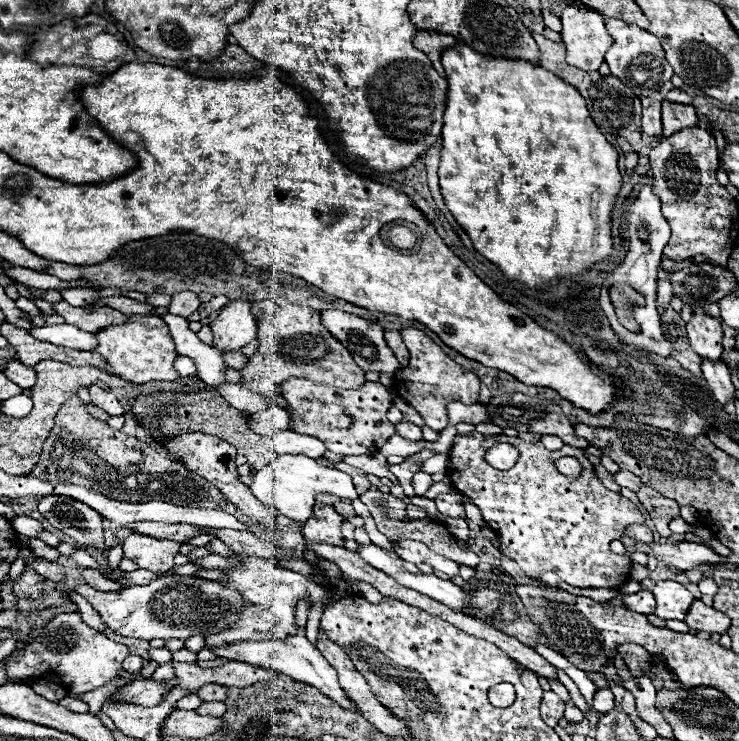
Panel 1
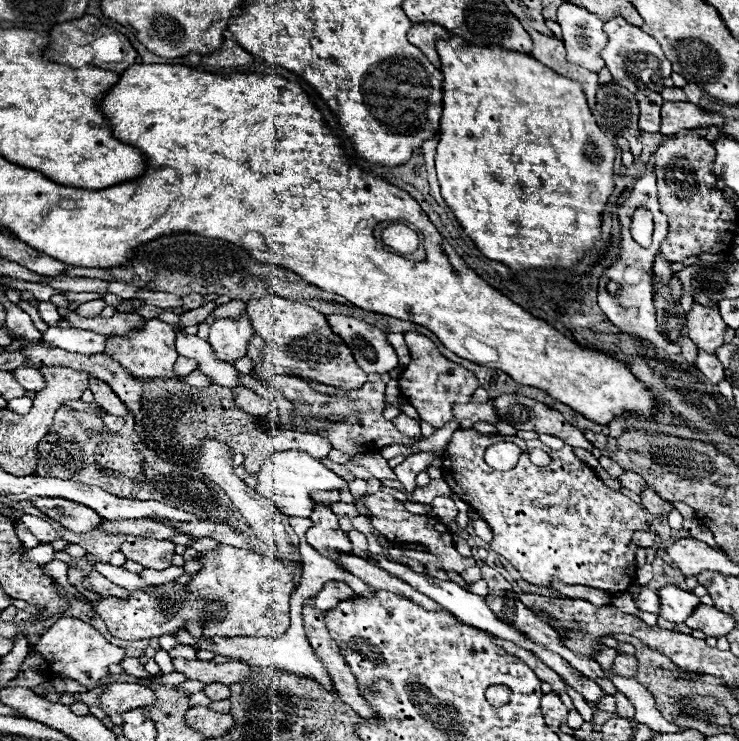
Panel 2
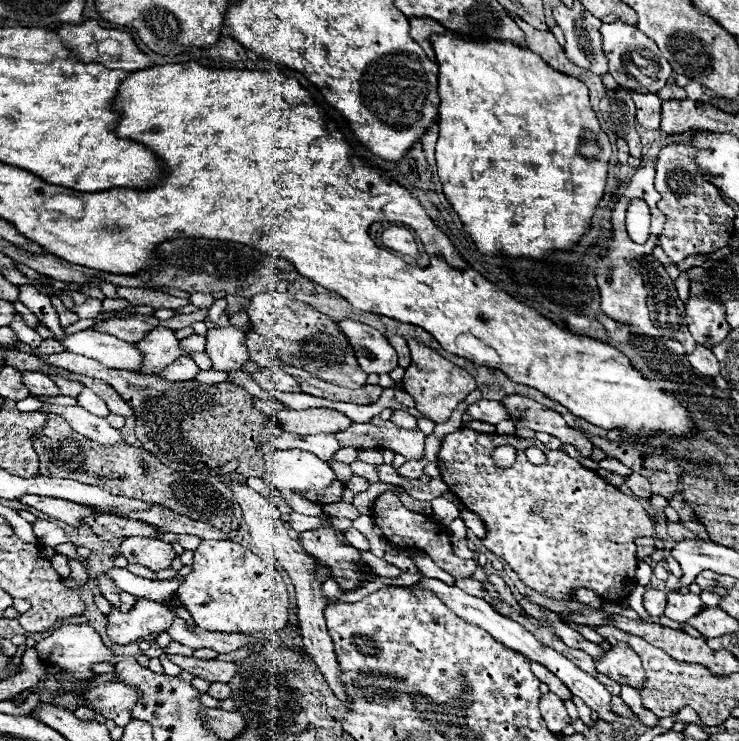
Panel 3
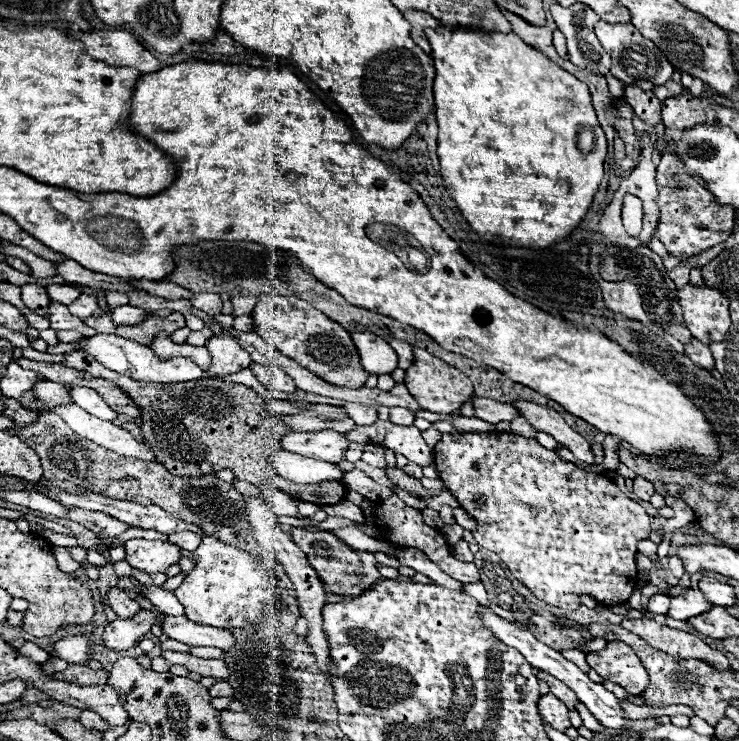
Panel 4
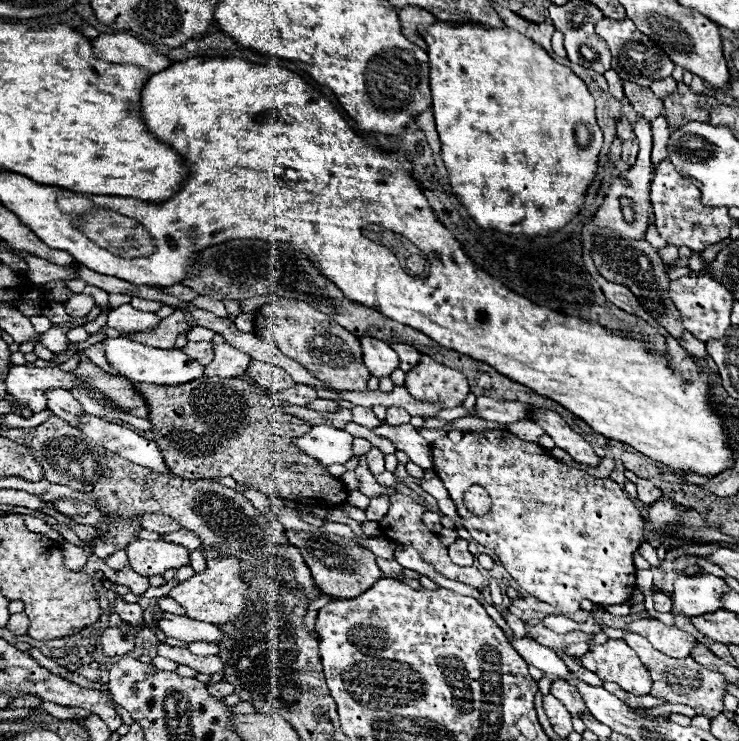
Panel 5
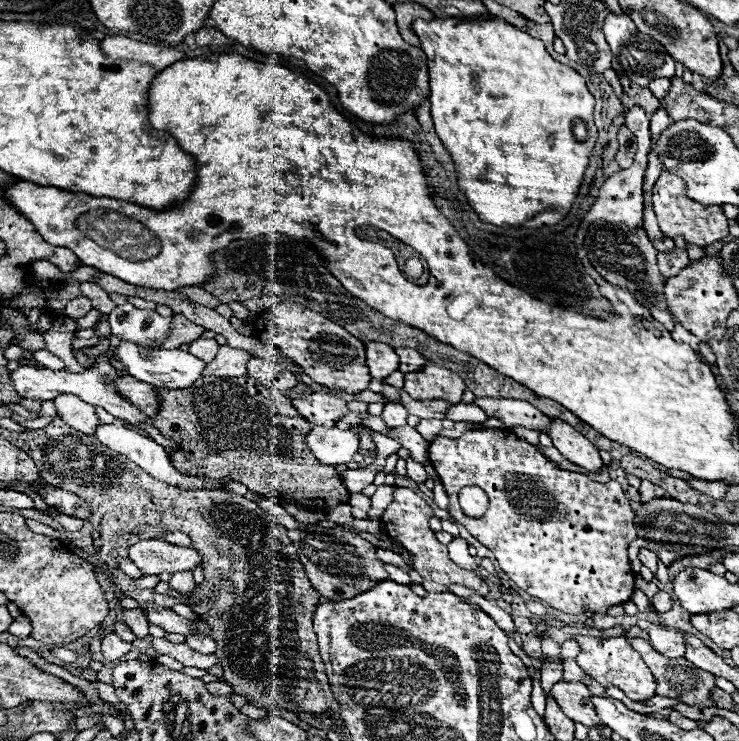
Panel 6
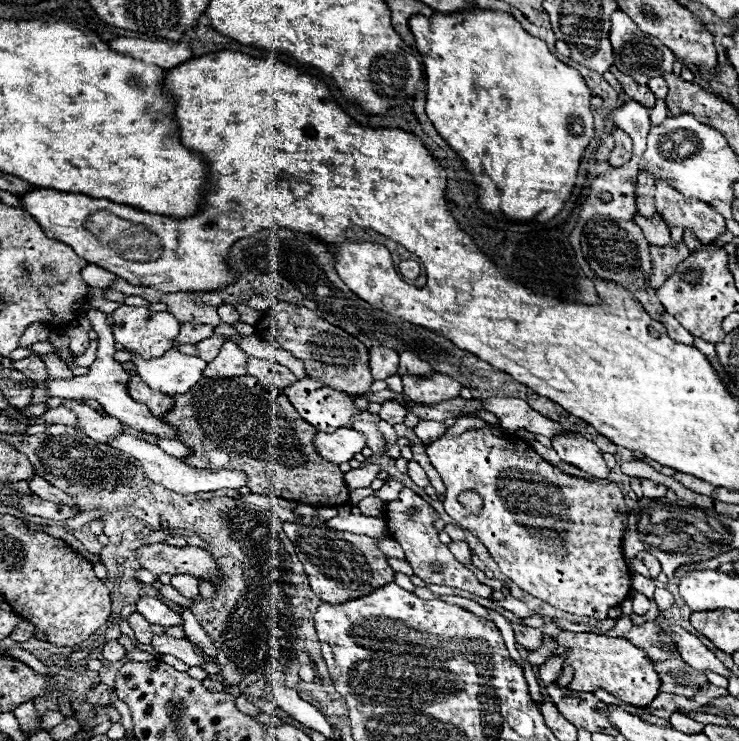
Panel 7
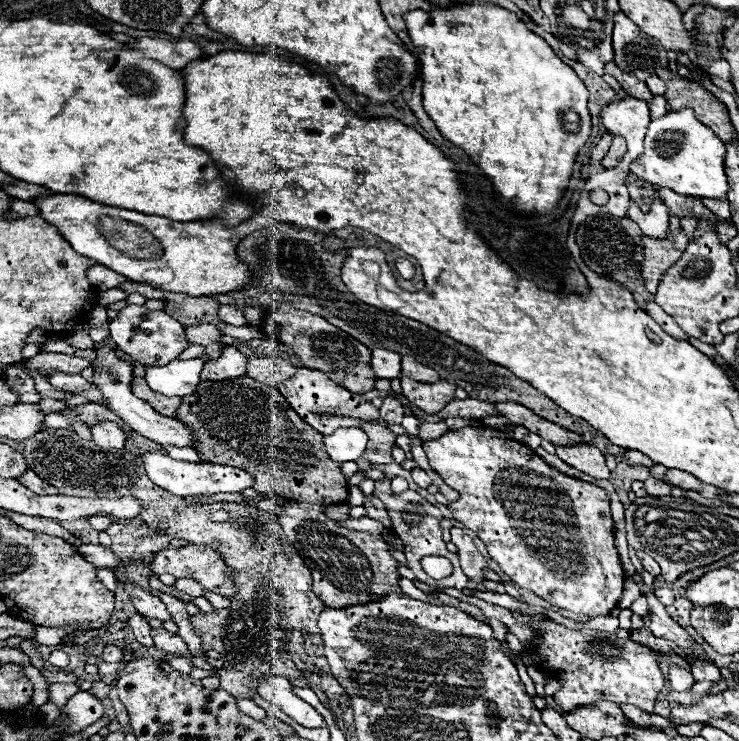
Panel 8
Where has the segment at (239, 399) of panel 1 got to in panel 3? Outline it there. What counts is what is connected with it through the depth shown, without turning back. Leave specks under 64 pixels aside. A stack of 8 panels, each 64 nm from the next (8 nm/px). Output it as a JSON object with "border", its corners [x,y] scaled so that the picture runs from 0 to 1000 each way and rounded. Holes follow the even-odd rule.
{"border":[[[371,534],[368,537],[357,537],[357,540],[344,540],[344,548],[349,553],[355,553],[357,559],[368,559],[368,561],[373,561],[384,551],[384,545]]]}

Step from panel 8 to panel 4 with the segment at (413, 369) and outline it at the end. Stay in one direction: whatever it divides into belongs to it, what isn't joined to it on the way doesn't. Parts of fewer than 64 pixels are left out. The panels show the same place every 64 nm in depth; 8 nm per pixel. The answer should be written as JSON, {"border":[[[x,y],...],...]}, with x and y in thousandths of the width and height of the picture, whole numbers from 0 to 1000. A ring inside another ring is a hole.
{"border":[[[528,459],[528,467],[539,475],[539,483],[541,483],[541,491],[539,497],[549,499],[558,494],[558,486],[560,486],[560,475],[558,475],[558,467],[544,462],[544,459]]]}

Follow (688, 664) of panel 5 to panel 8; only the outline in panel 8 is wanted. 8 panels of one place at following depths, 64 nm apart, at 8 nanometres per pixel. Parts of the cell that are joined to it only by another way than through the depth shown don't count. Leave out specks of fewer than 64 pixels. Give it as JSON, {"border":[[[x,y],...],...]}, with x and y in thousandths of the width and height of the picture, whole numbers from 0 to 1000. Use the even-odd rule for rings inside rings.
{"border":[[[907,899],[904,923],[909,926],[912,934],[931,934],[936,928],[936,923],[939,923],[936,907],[928,904],[928,901],[920,901],[920,899]]]}

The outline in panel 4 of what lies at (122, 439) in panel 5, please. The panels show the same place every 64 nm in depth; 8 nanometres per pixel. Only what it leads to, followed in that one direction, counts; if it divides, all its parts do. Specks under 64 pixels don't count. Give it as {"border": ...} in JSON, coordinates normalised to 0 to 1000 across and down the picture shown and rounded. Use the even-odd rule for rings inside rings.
{"border":[[[103,545],[89,548],[89,551],[76,551],[73,556],[78,556],[100,583],[130,596],[133,602],[141,602],[171,618],[214,623],[206,605],[198,596],[184,594],[173,580],[168,580],[146,567],[135,567],[135,564],[114,556]]]}

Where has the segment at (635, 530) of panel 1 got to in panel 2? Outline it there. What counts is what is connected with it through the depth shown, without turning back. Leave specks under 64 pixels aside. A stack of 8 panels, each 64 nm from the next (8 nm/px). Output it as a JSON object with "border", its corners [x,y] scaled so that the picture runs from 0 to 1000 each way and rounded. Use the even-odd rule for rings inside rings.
{"border":[[[858,718],[855,731],[858,731],[863,740],[882,740],[885,731],[888,731],[888,721],[885,721],[885,718]]]}

